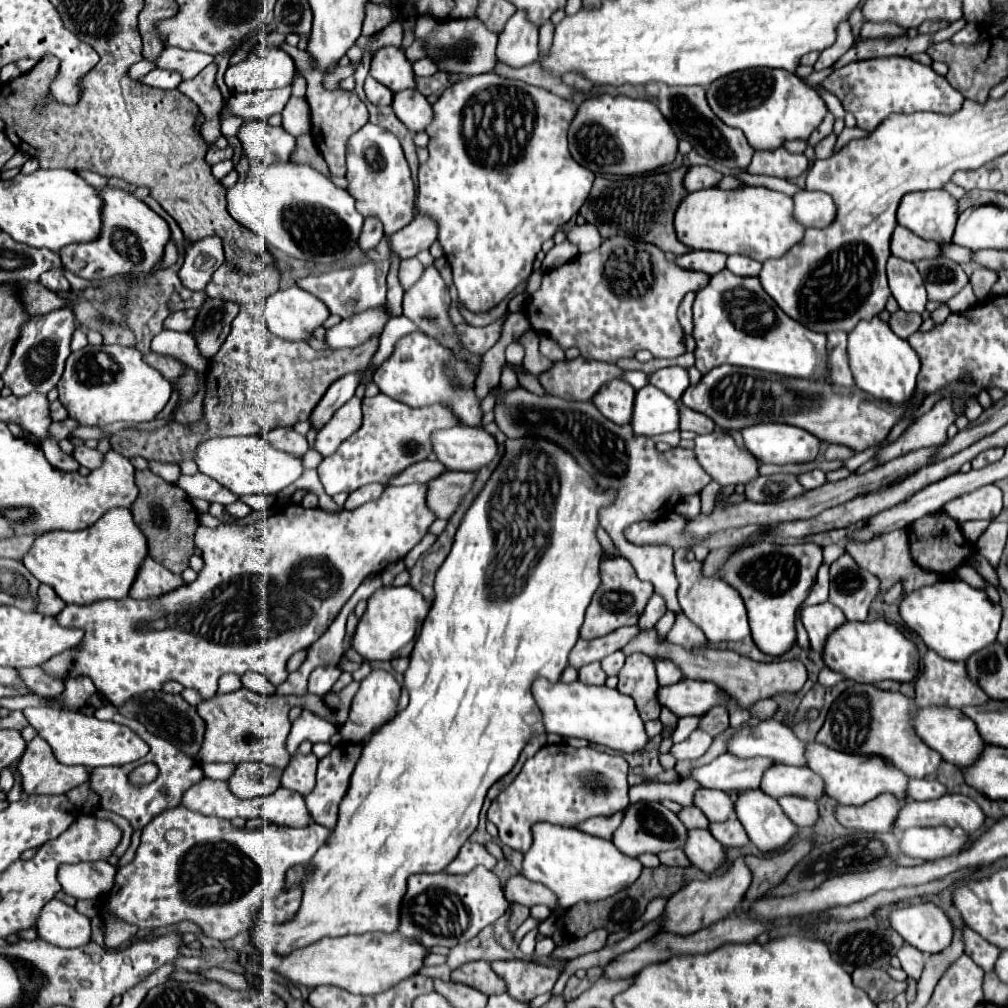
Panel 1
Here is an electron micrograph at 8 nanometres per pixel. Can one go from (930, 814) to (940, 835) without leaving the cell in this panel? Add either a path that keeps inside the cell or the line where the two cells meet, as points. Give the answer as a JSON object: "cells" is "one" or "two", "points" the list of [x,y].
{"cells":"two","points":[[899,834],[903,832],[903,830],[907,830],[907,828],[915,826],[935,827],[945,825],[954,829],[962,828],[968,835]]}

